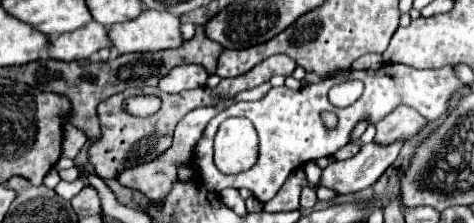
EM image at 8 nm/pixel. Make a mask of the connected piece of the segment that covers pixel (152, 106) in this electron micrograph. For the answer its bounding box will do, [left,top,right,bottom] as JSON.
[123,96,159,116]

